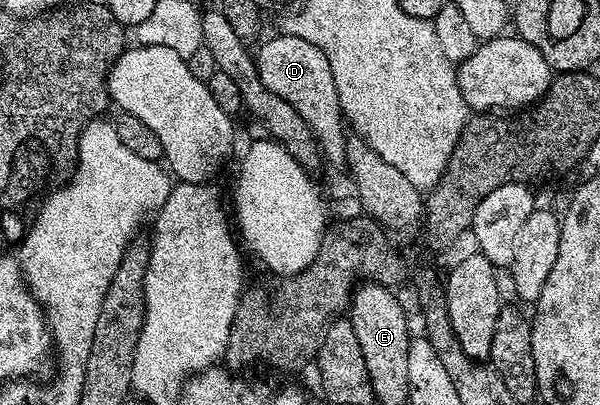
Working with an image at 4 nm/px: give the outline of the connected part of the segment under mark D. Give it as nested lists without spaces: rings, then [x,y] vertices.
[[[289,33],[269,39],[256,49],[255,61],[257,74],[267,90],[287,101],[295,107],[296,112],[308,124],[317,140],[322,159],[326,160],[326,168],[333,172],[329,184],[329,194],[337,206],[342,219],[353,219],[364,213],[362,199],[359,198],[359,188],[354,179],[348,175],[346,162],[347,132],[343,130],[343,109],[339,102],[338,86],[335,85],[334,71],[315,44],[307,39]]]

